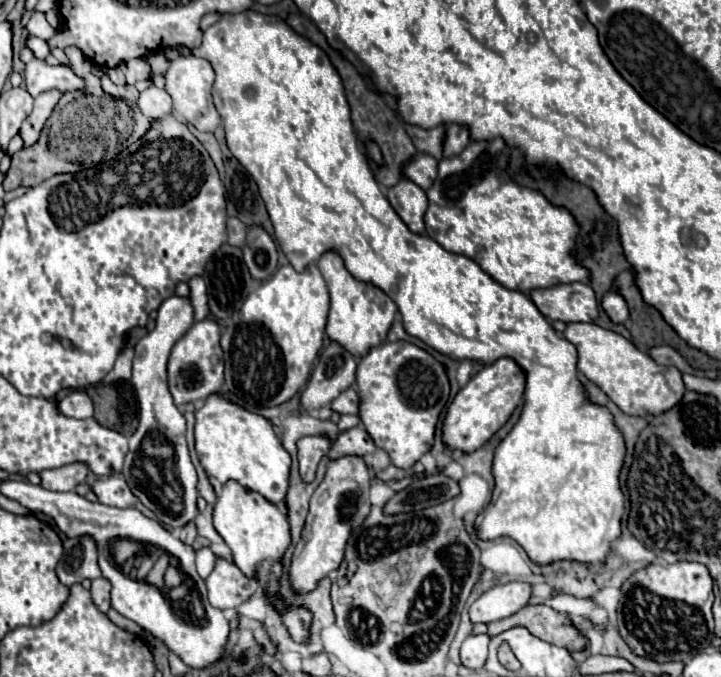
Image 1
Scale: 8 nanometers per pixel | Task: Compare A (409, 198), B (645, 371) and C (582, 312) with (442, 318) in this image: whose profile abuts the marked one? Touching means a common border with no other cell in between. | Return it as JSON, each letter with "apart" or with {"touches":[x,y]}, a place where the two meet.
{"A":{"touches":[400,217]},"B":{"touches":[575,351]},"C":{"touches":[537,308]}}

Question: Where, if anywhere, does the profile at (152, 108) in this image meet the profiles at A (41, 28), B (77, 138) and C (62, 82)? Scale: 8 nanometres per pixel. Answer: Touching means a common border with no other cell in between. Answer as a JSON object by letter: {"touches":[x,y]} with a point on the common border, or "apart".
{"A":"apart","B":{"touches":[142,113]},"C":"apart"}

